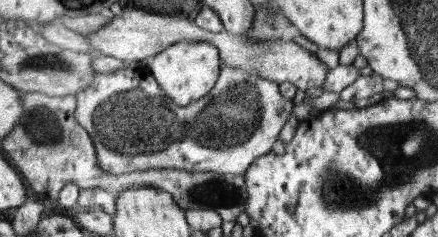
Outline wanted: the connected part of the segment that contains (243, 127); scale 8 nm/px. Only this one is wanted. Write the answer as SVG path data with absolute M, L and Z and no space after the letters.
M221 66L221 75L206 96L185 107L169 99L163 103L163 95L159 97L159 93L163 91L153 75L129 71L129 67L127 71L123 68L113 73L96 73L87 89L75 93L78 100L75 117L94 138L103 170L117 176L131 171L171 168L199 173L243 174L255 160L272 151L283 126L290 121L294 106L282 94L279 82L229 66Z

